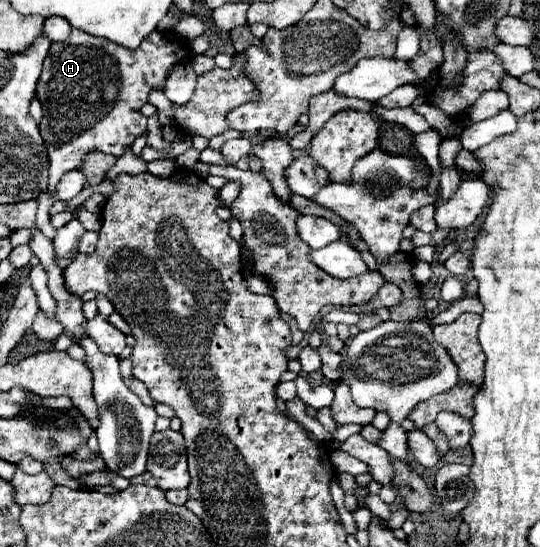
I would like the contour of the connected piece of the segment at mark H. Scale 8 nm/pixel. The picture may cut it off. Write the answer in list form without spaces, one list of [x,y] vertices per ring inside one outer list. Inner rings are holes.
[[[73,29],[65,43],[53,43],[37,83],[37,97],[43,105],[39,129],[49,153],[49,185],[45,193],[55,195],[63,175],[79,169],[87,153],[101,151],[119,157],[137,135],[145,133],[147,117],[139,109],[147,103],[149,89],[163,87],[167,73],[189,57],[189,43],[161,31],[153,31],[133,51],[101,37],[85,35],[79,29]]]

